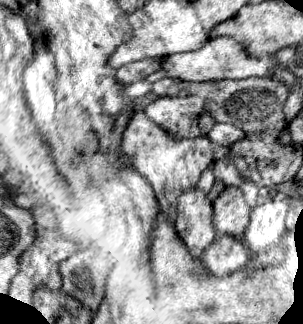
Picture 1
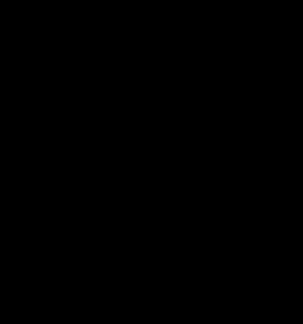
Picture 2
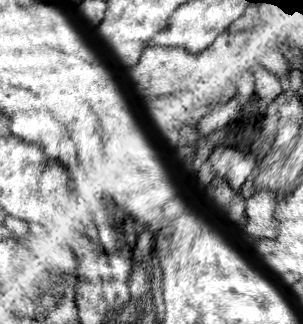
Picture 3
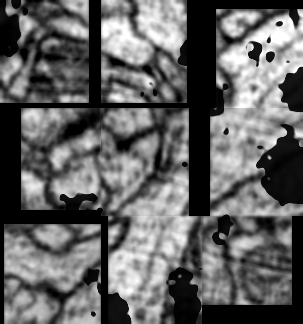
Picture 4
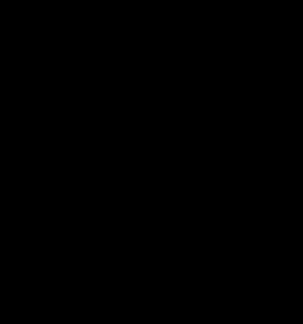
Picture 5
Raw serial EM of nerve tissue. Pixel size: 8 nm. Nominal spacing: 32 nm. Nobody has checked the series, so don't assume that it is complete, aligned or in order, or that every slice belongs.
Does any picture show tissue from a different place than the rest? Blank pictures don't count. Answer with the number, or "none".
none

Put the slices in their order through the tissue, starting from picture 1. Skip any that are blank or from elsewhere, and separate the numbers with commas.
1, 4, 3

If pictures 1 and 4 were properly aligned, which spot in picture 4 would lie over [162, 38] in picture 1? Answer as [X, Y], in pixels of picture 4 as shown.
[167, 34]

